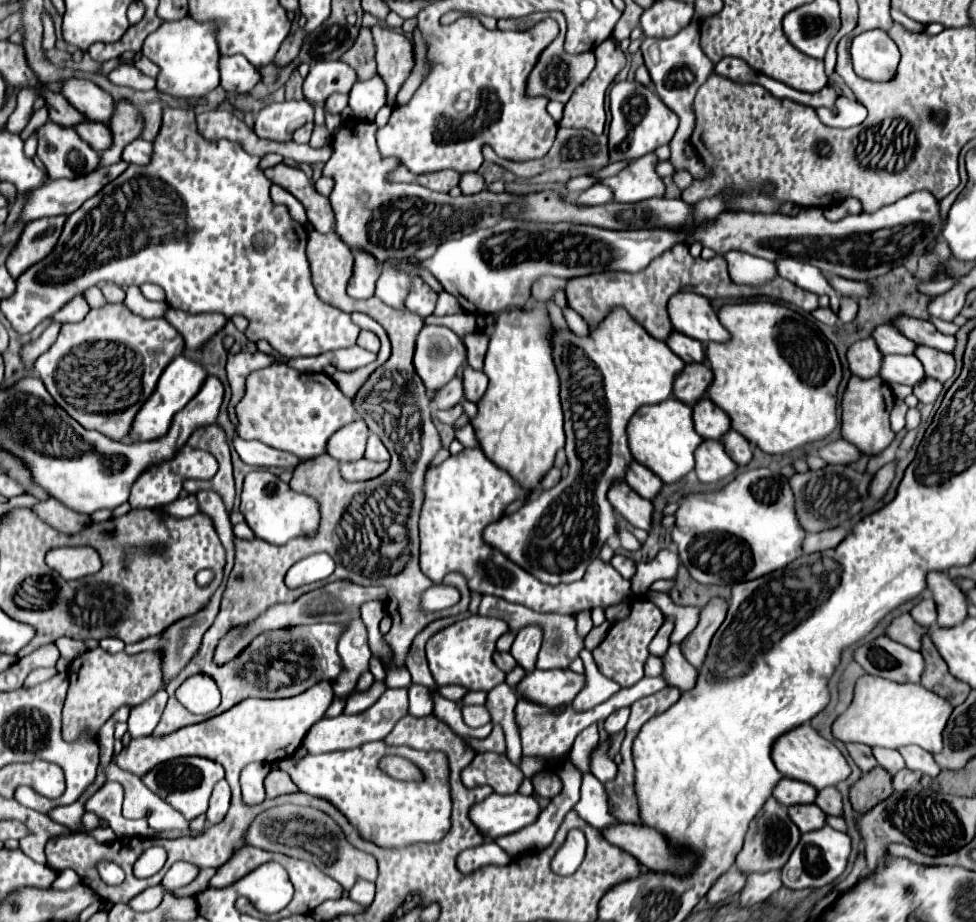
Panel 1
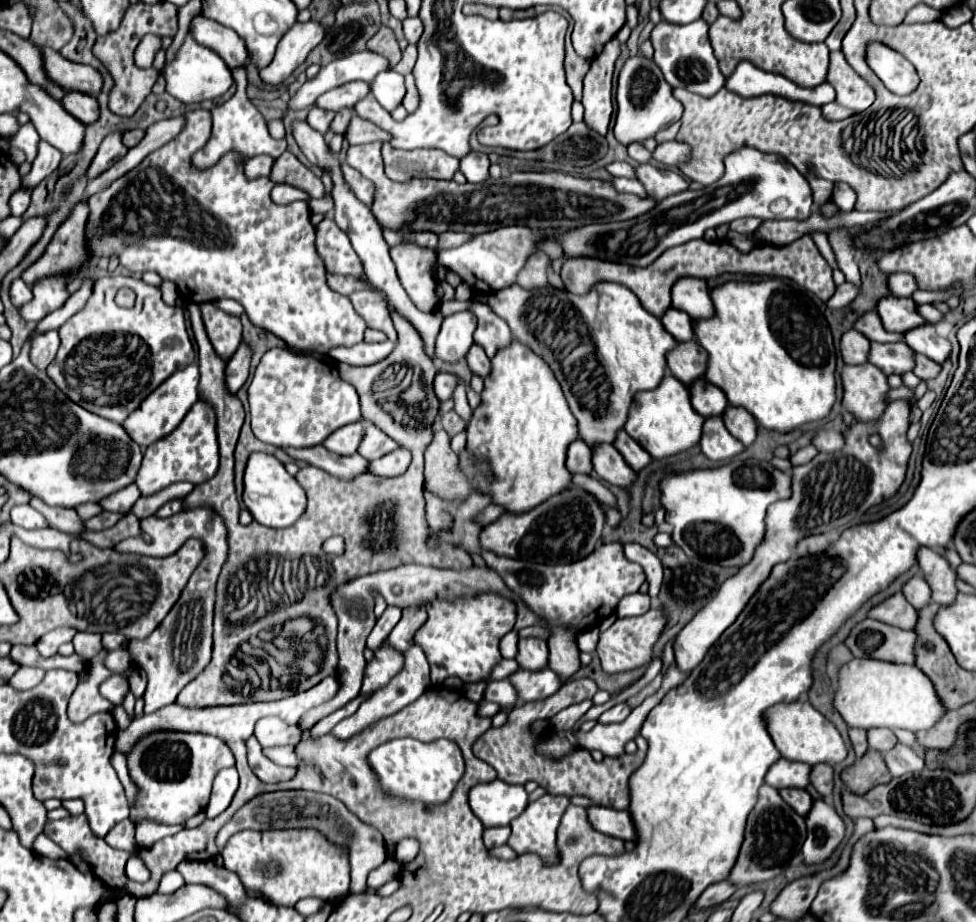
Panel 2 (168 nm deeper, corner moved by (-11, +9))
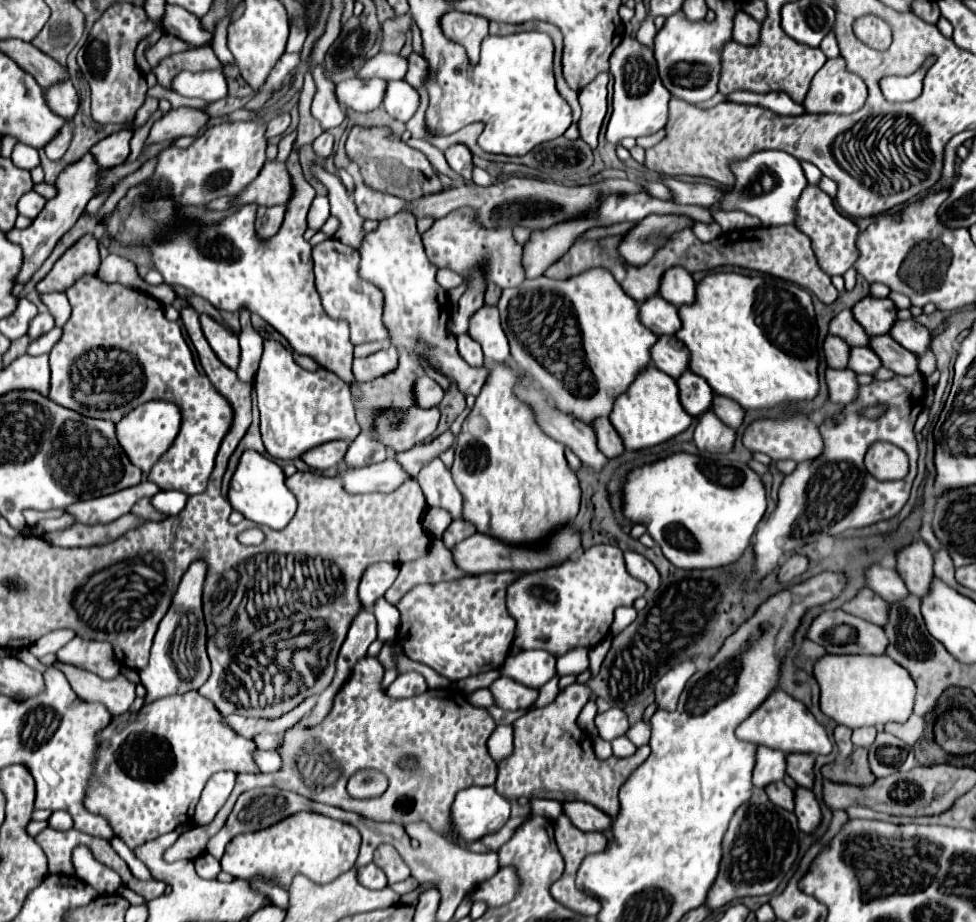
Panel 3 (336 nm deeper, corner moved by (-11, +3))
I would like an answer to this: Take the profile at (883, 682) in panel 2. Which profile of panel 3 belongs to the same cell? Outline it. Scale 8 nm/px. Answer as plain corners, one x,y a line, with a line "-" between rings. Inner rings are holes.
825,655
821,663
815,665
815,679
821,685
821,711
835,719
839,725
847,725
851,729
857,727
883,727
885,723
905,723
913,713
917,685
907,669
899,667
891,657
873,657
873,655

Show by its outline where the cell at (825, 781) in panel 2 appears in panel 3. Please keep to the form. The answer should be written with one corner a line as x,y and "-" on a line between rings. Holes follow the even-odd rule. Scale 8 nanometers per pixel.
787,755
787,773
795,779
799,787
813,789
815,757
813,755

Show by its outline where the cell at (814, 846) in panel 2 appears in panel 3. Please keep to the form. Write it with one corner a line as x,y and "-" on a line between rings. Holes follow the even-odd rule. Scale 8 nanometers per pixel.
799,787
795,791
795,815
799,819
799,827
803,833
813,833
821,821
823,821
823,813
821,807
813,795
813,791
807,791
803,787

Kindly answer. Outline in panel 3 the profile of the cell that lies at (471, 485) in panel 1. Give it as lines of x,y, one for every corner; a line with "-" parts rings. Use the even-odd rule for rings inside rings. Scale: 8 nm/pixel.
595,545
583,551
577,561
563,563
563,567
523,573
507,591
507,609
517,621
513,645
545,649
551,655
561,655
571,647
591,649
609,633
613,611
621,605
633,605
645,589
645,583
627,573
623,551
611,545

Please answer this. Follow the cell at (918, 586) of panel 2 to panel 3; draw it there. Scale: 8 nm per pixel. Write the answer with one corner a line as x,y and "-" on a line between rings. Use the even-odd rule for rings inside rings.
873,565
867,575
867,587
871,587
875,593
883,595
889,603
899,603
909,597
909,589
897,569
885,569
881,565

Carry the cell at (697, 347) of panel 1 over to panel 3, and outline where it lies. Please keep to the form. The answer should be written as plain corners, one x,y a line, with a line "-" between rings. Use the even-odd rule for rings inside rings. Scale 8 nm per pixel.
655,295
655,299
647,299
647,303
639,305
639,319
641,323
653,331
657,337
661,335
675,335
681,329
681,319
677,313
677,307
671,307
671,303
663,301
661,295

